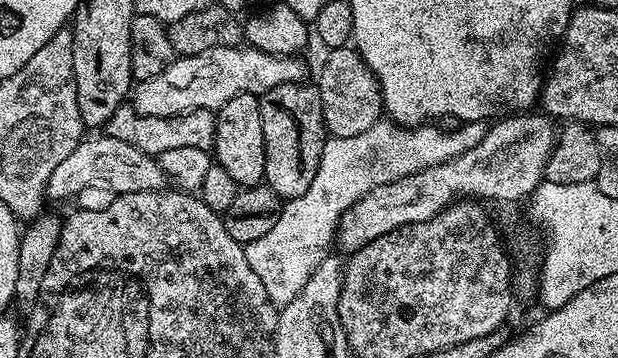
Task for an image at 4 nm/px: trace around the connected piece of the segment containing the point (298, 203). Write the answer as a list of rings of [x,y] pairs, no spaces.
[[[381,120],[366,132],[358,132],[358,136],[327,139],[328,143],[320,150],[320,163],[312,170],[310,188],[302,196],[284,202],[278,224],[266,236],[258,236],[258,240],[244,246],[250,268],[254,268],[258,280],[262,280],[262,288],[266,288],[266,296],[270,296],[277,308],[290,304],[306,288],[306,280],[310,280],[314,268],[329,257],[328,249],[334,246],[340,218],[354,203],[382,184],[465,154],[486,136],[489,123],[466,122],[457,125],[453,134],[436,126],[439,125],[406,128],[396,135],[397,127],[391,121]]]

